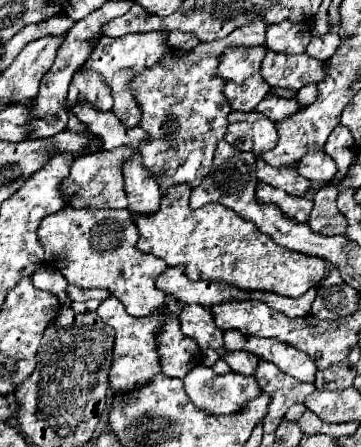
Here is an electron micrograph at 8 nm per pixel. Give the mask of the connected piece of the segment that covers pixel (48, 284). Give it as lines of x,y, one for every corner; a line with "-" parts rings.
41,267
31,279
33,279
35,287
53,293
59,299
61,307
71,307
71,299
67,297
67,279
59,271

